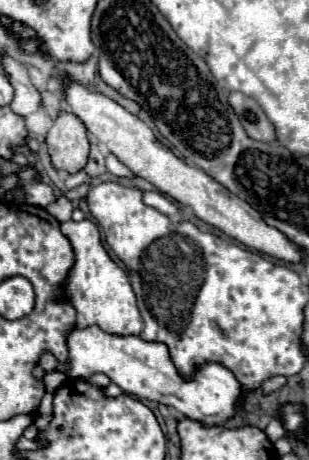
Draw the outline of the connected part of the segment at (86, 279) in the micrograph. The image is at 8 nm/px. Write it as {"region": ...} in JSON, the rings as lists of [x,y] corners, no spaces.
{"region":[[[69,220],[61,224],[61,232],[69,238],[75,250],[75,266],[67,280],[67,296],[69,296],[69,302],[77,310],[77,326],[83,328],[83,326],[97,324],[101,330],[109,334],[139,336],[143,328],[143,320],[135,302],[135,292],[131,288],[129,276],[109,258],[107,250],[101,244],[101,236],[95,222]]]}

